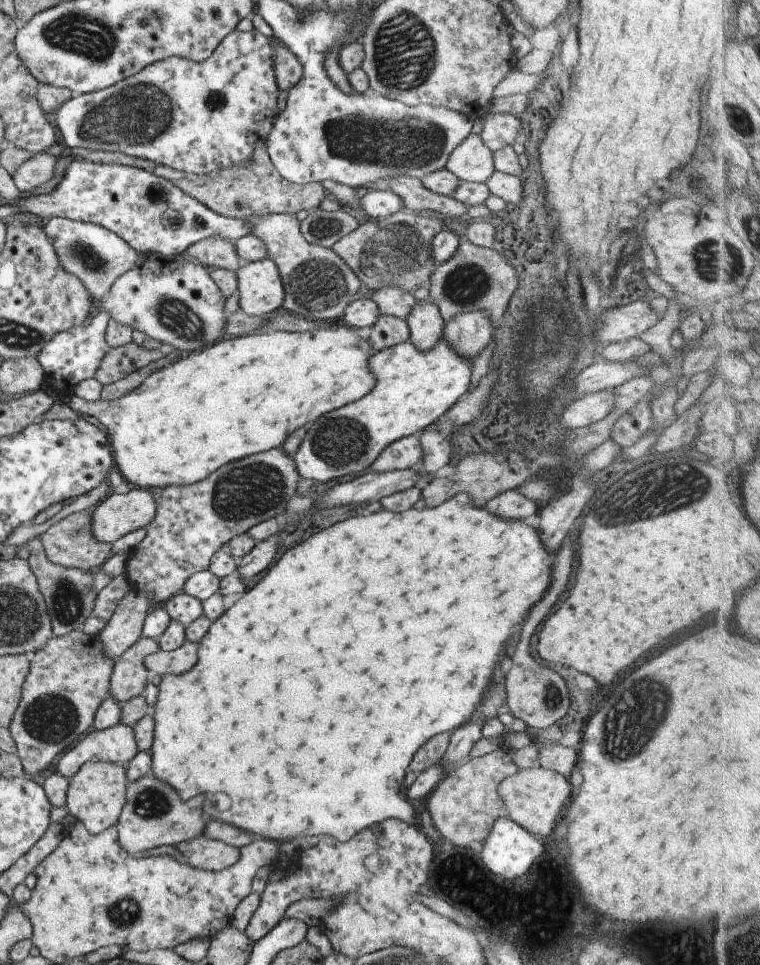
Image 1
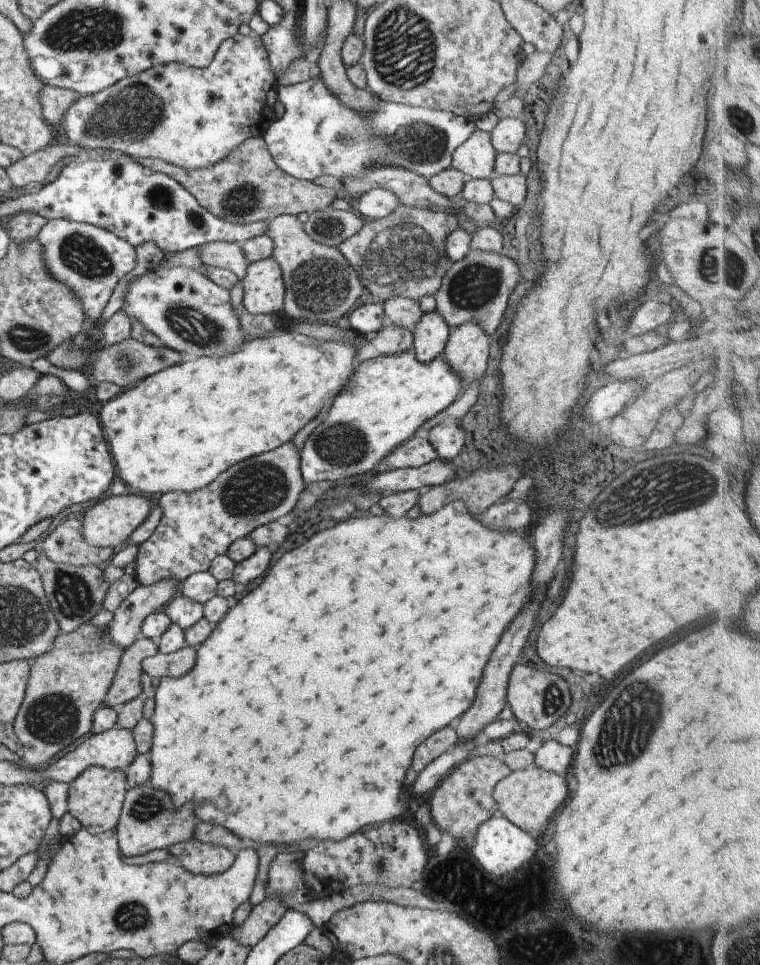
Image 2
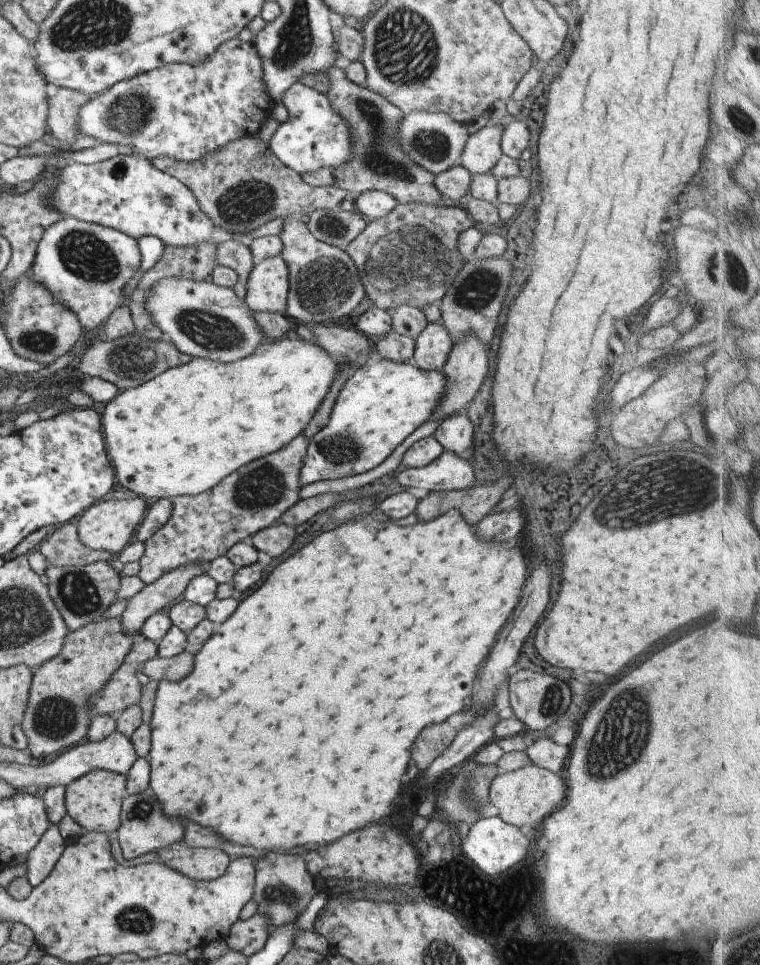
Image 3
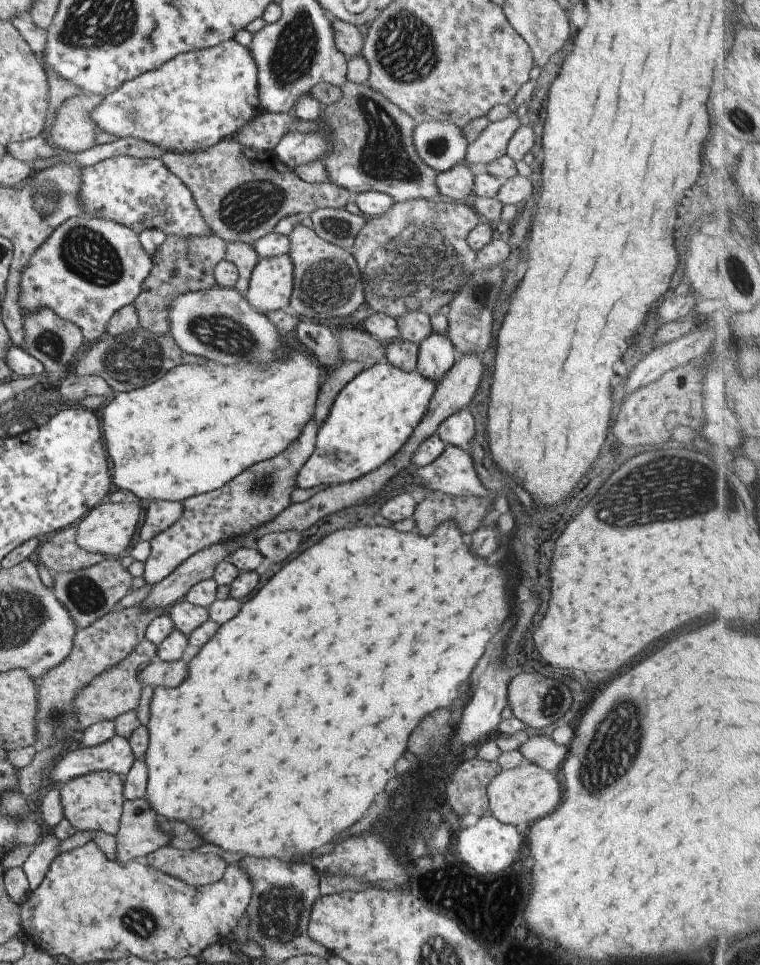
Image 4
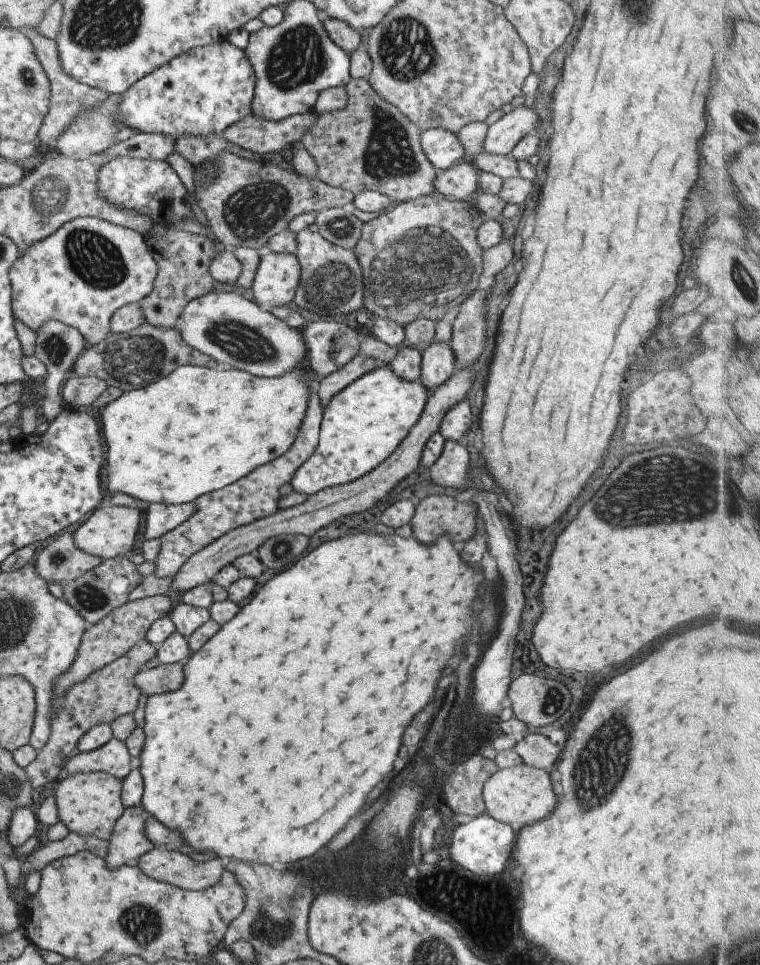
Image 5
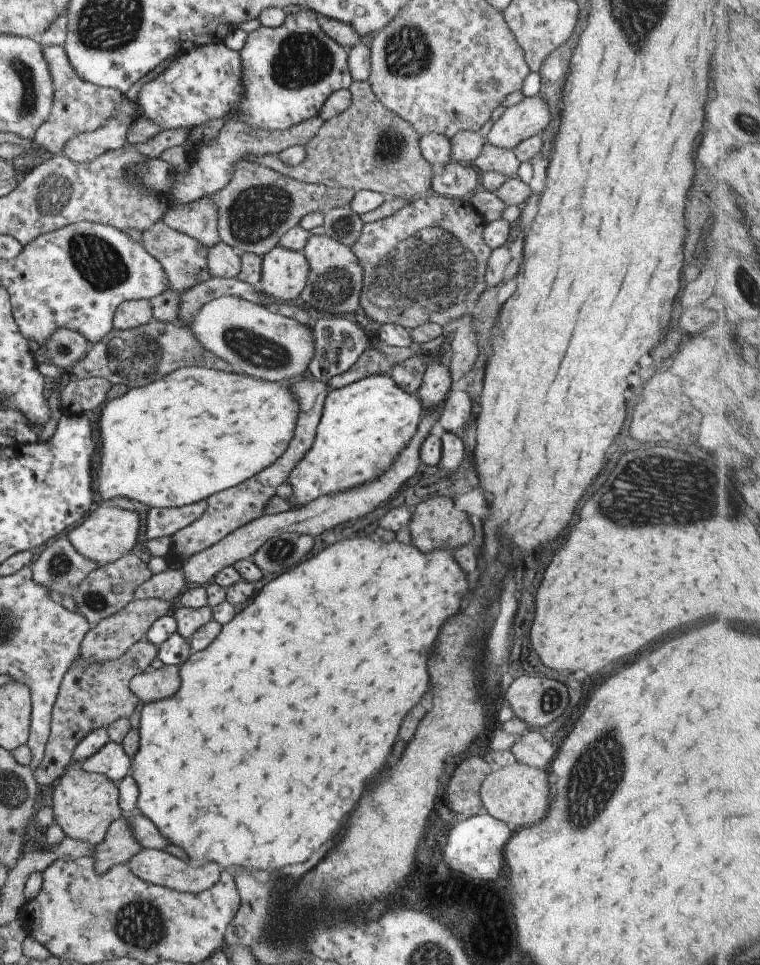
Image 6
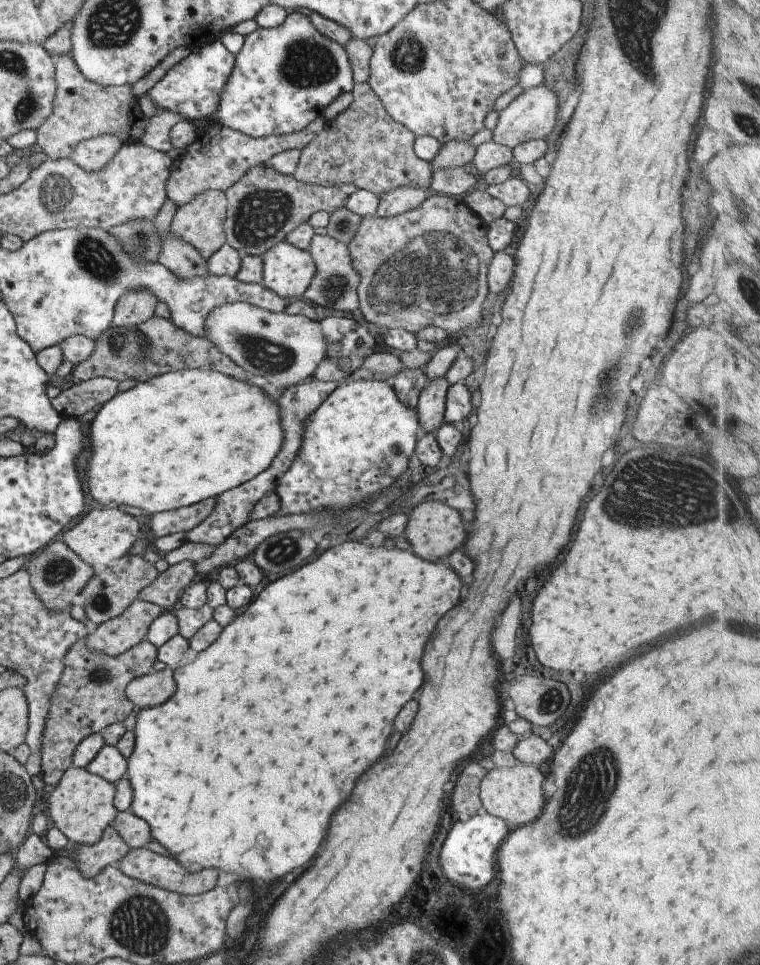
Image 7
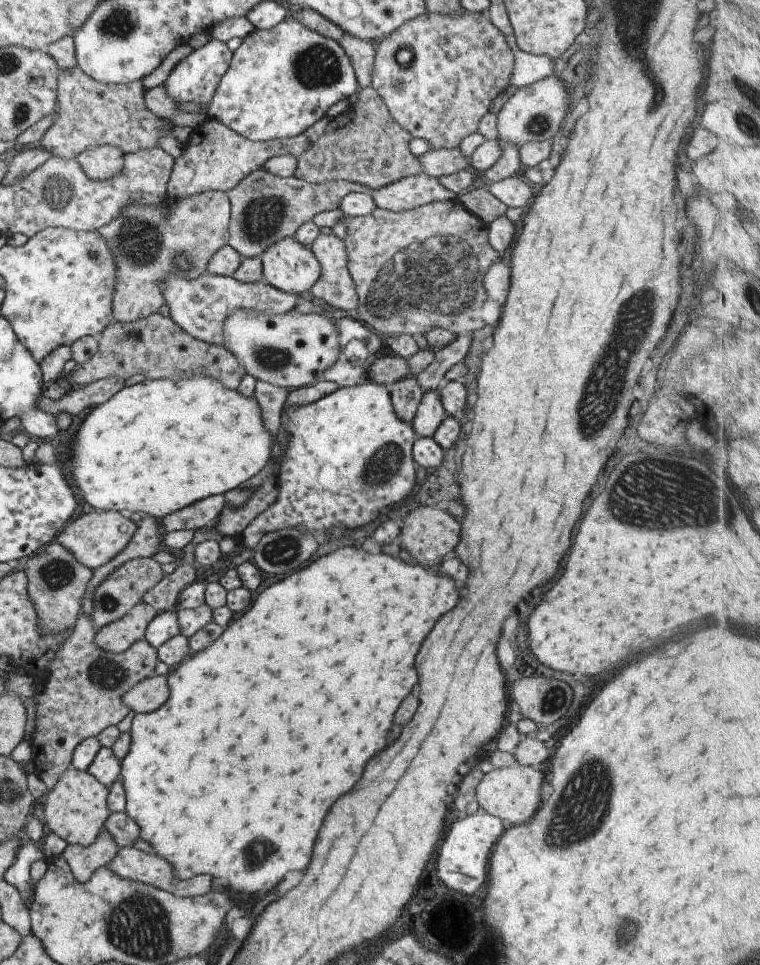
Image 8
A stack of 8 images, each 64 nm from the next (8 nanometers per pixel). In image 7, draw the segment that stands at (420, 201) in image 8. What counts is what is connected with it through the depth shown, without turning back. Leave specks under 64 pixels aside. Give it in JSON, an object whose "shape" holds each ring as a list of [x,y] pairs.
{"shape":[[[400,187],[392,192],[379,195],[375,217],[391,217],[418,206],[429,195],[435,195],[430,188],[419,189],[418,187]]]}

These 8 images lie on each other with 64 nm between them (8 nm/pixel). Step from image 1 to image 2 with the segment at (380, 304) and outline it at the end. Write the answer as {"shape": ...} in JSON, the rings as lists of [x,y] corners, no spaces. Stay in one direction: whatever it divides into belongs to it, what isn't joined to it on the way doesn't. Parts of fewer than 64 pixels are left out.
{"shape":[[[398,294],[387,298],[381,305],[386,322],[399,326],[399,328],[405,328],[410,333],[413,332],[413,326],[417,324],[422,313],[417,301],[409,300],[408,297],[401,297]]]}

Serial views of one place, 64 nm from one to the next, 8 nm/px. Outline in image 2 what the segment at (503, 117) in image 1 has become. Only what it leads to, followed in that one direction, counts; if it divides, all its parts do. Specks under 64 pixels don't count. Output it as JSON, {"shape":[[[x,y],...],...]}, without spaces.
{"shape":[[[500,118],[499,122],[489,131],[491,146],[498,154],[516,154],[519,145],[524,144],[525,126],[518,118]]]}

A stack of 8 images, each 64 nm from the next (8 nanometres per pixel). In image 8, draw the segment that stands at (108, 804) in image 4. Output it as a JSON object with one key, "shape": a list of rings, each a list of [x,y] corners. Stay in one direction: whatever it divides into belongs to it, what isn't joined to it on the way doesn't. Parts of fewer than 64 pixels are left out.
{"shape":[[[71,766],[60,775],[55,787],[47,790],[45,794],[47,796],[43,806],[43,824],[49,832],[56,834],[69,845],[92,844],[111,814],[106,804],[109,795],[108,787],[100,784],[86,771],[79,771]]]}

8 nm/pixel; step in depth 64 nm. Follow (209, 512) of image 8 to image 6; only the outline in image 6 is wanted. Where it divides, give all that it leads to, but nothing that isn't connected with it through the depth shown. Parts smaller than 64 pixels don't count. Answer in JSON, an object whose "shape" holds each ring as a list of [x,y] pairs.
{"shape":[[[203,499],[183,507],[149,507],[147,516],[145,516],[145,532],[143,534],[146,539],[169,537],[177,530],[194,522],[201,516],[205,508]]]}

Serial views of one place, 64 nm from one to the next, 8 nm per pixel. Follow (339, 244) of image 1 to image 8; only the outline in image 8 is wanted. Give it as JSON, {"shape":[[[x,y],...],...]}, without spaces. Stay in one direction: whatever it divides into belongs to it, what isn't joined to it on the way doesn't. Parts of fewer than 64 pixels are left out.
{"shape":[[[457,199],[445,201],[432,201],[431,203],[407,210],[399,213],[380,210],[375,208],[371,213],[361,217],[351,217],[347,224],[347,233],[344,243],[347,252],[347,269],[351,279],[353,280],[353,287],[358,299],[359,321],[365,326],[372,326],[375,330],[383,335],[393,337],[404,333],[410,335],[421,334],[425,335],[433,326],[447,329],[452,336],[461,337],[465,333],[473,333],[473,330],[481,330],[481,312],[477,312],[477,304],[482,304],[486,300],[486,291],[482,286],[482,277],[488,267],[494,262],[502,258],[501,255],[493,251],[487,241],[487,226],[472,213],[469,213]]]}

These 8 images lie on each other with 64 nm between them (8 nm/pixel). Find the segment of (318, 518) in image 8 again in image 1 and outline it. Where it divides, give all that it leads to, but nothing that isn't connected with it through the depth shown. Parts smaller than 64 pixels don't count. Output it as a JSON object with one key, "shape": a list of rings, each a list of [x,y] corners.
{"shape":[[[443,339],[437,340],[431,350],[419,352],[411,341],[395,344],[391,348],[380,350],[367,360],[367,368],[375,378],[375,384],[365,396],[353,400],[335,410],[325,412],[308,425],[301,446],[293,454],[293,464],[301,479],[325,482],[343,475],[368,472],[371,464],[389,444],[419,434],[435,423],[445,414],[448,408],[469,388],[471,382],[471,362],[463,360],[455,354],[455,350],[445,344]]]}

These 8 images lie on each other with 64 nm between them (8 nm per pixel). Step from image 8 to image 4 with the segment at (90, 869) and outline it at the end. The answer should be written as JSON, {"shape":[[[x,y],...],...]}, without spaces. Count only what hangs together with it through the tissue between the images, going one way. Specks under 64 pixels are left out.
{"shape":[[[145,795],[124,800],[118,830],[114,835],[119,865],[132,859],[140,861],[172,840],[172,834],[161,831],[158,822],[159,818]]]}

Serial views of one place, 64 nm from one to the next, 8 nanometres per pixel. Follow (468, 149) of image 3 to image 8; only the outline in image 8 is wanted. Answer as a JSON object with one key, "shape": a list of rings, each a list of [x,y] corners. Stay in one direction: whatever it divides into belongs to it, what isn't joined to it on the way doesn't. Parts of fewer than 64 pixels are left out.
{"shape":[[[552,75],[543,78],[543,81],[519,88],[496,114],[496,141],[510,143],[515,147],[530,141],[554,143],[566,118],[568,102],[568,90],[566,92],[561,82]]]}

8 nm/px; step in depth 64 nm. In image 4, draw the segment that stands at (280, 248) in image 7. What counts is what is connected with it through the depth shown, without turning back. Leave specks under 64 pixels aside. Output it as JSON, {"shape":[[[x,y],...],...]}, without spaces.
{"shape":[[[286,254],[259,259],[243,297],[259,314],[285,310],[292,290],[292,265]]]}

